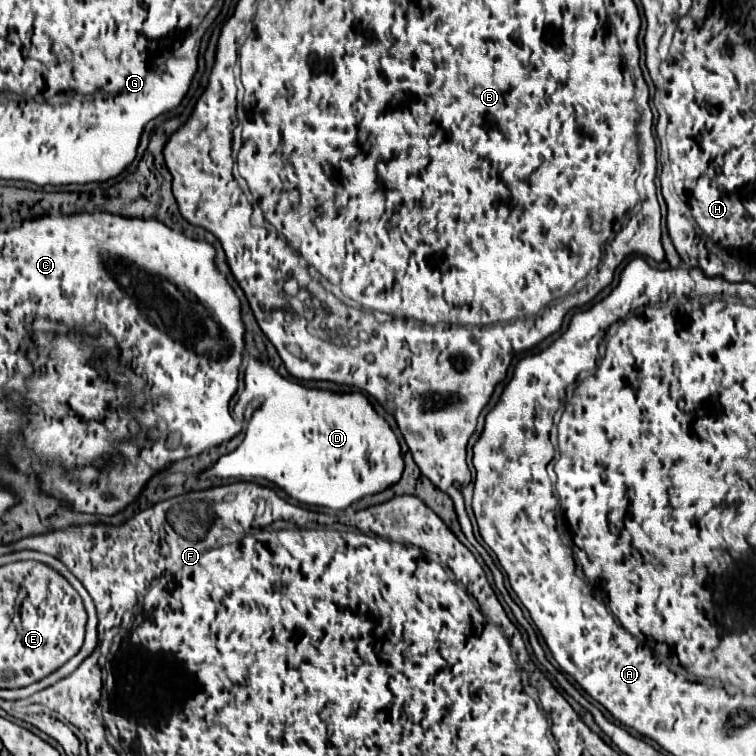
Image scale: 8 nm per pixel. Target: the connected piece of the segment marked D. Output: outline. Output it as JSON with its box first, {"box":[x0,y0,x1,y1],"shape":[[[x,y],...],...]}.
{"box":[202,358,404,510],"shape":[[[250,358],[244,376],[244,392],[234,408],[236,416],[246,426],[242,444],[222,456],[202,478],[264,478],[282,488],[288,496],[310,506],[326,506],[330,510],[344,510],[368,494],[382,492],[400,480],[404,460],[398,438],[390,424],[372,408],[364,394],[336,394],[330,390],[306,388],[298,382],[282,378],[272,366]]]}

